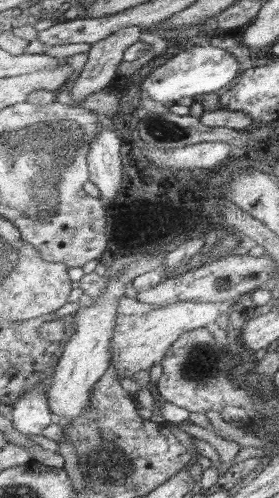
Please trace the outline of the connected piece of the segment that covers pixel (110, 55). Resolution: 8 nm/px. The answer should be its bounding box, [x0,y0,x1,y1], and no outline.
[70,29,138,105]

